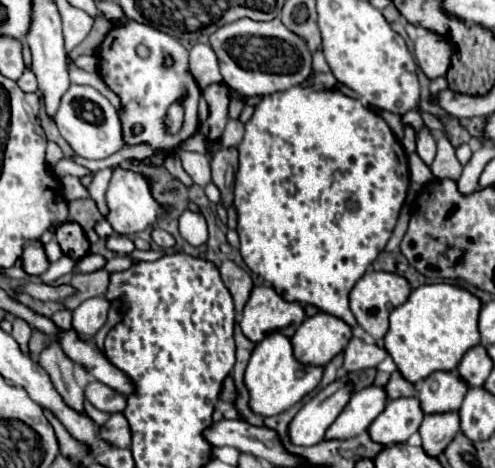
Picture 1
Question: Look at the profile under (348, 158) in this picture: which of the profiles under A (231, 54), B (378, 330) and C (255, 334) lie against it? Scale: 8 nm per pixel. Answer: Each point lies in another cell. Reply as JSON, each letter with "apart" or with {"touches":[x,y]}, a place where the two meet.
{"A":{"touches":[281,90]},"B":{"touches":[349,294]},"C":{"touches":[280,295]}}

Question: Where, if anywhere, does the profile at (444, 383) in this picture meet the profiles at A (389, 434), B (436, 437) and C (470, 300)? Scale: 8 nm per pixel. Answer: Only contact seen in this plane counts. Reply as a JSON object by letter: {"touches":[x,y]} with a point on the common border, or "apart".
{"A":{"touches":[420,405]},"B":{"touches":[441,412]},"C":{"touches":[438,371]}}

